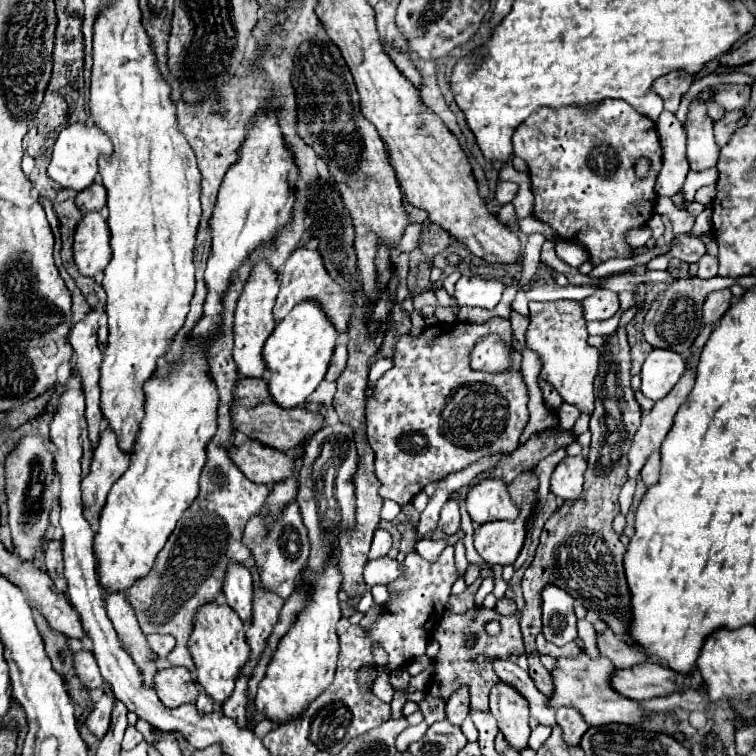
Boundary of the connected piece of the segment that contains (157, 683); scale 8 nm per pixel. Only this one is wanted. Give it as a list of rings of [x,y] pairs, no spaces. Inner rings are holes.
[[[160,668],[154,678],[154,690],[166,708],[176,708],[186,702],[194,702],[198,688],[186,668]]]

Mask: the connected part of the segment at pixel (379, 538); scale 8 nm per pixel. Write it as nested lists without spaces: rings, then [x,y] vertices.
[[[376,530],[374,534],[374,542],[372,542],[372,548],[370,548],[370,558],[382,558],[388,554],[392,546],[392,536],[386,532],[386,530]]]

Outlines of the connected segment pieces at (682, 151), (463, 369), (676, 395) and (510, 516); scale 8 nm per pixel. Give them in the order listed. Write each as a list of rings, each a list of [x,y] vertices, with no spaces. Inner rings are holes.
[[[664,110],[658,118],[656,132],[662,146],[662,170],[656,178],[656,194],[672,198],[680,192],[684,178],[690,170],[686,160],[686,130],[684,122],[676,120],[676,116]]]
[[[490,318],[484,324],[470,322],[438,322],[424,328],[418,336],[404,334],[396,342],[394,368],[390,368],[368,396],[366,420],[368,420],[368,442],[376,452],[376,476],[382,482],[380,496],[394,500],[400,506],[412,502],[426,484],[442,480],[450,472],[468,468],[484,456],[502,452],[510,454],[518,446],[518,438],[528,424],[528,388],[520,374],[520,354],[512,348],[512,328],[508,318]],[[486,334],[500,334],[512,352],[512,368],[502,374],[474,372],[470,368],[470,352],[478,338]]]
[[[686,364],[684,378],[680,378],[680,382],[672,388],[672,392],[666,398],[656,402],[656,406],[648,414],[642,416],[642,424],[640,424],[638,432],[634,434],[632,450],[628,454],[628,460],[630,460],[628,476],[630,478],[638,478],[646,458],[654,450],[660,448],[662,440],[666,438],[666,434],[668,434],[668,430],[672,426],[674,414],[684,404],[690,390],[694,388],[694,380],[696,380],[696,370],[690,364]]]
[[[484,480],[474,486],[466,498],[470,520],[480,526],[494,520],[516,520],[518,508],[512,504],[508,486],[502,480]]]

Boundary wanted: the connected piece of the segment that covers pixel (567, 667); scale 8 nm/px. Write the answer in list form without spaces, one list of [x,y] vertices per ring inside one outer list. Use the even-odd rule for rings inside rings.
[[[580,652],[580,656],[576,658],[558,658],[554,670],[550,672],[552,682],[554,682],[554,692],[548,696],[548,700],[552,702],[552,708],[572,706],[580,710],[588,726],[602,726],[602,724],[612,724],[612,722],[620,722],[620,724],[640,722],[642,718],[640,702],[620,698],[620,694],[616,694],[610,688],[612,670],[614,666],[612,662],[608,662],[608,658],[602,658],[602,656],[590,658],[586,652]]]

